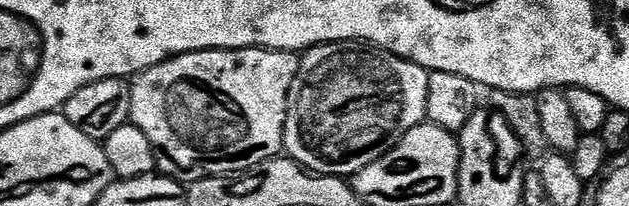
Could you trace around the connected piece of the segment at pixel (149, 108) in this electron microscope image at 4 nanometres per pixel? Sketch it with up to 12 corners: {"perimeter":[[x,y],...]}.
{"perimeter":[[197,50],[133,75],[129,121],[189,184],[283,153],[300,58]]}

